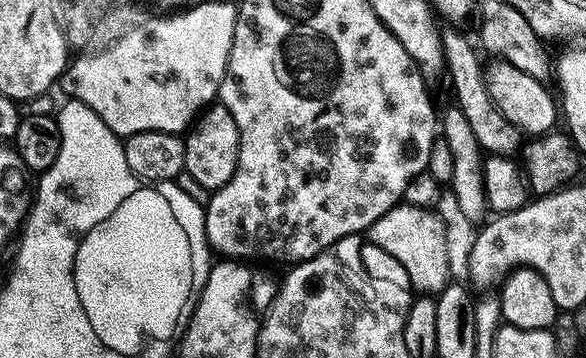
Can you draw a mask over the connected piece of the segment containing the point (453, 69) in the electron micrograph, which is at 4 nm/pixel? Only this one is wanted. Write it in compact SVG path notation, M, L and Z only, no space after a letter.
M444 27L440 30L446 77L452 80L452 93L456 96L453 97L454 103L462 111L462 115L466 115L466 120L474 131L474 139L478 139L485 154L493 157L512 157L515 149L517 152L521 148L522 134L508 122L506 115L502 115L502 111L498 111L498 107L490 99L484 82L485 66L480 65L479 59L476 58L477 50L474 45L472 50L471 43L456 29L459 28Z

